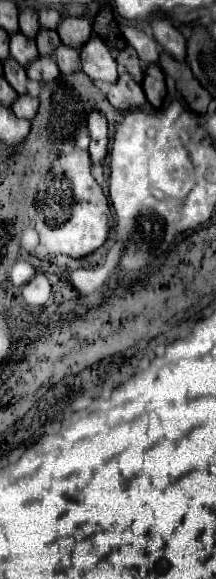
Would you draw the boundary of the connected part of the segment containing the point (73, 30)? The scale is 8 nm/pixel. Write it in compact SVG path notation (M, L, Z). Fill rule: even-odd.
M68 16L68 18L62 18L62 22L58 24L58 34L60 34L64 44L78 50L90 38L92 26L90 26L90 22L86 18Z

